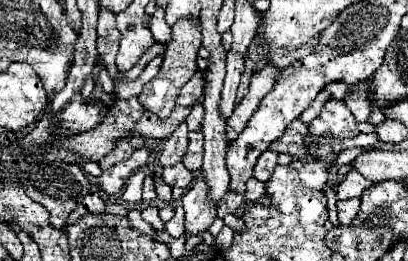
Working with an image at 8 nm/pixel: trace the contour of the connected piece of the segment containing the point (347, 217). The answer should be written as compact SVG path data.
M360 198L338 200L338 222L344 226L350 226L358 214L358 206L360 206Z

